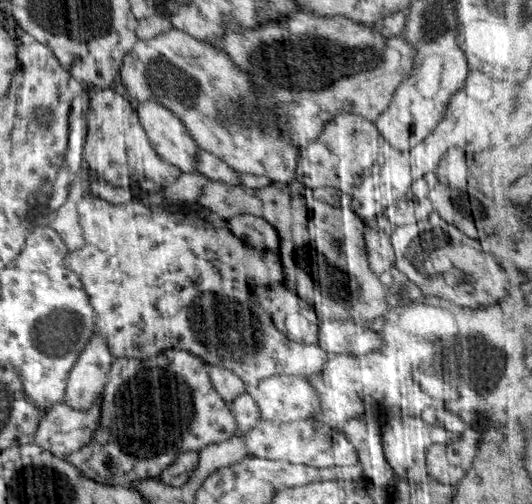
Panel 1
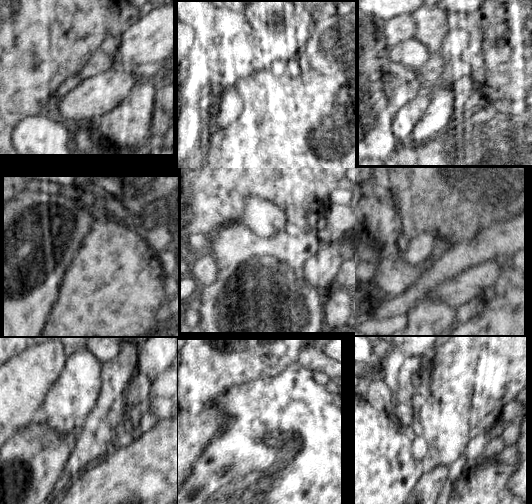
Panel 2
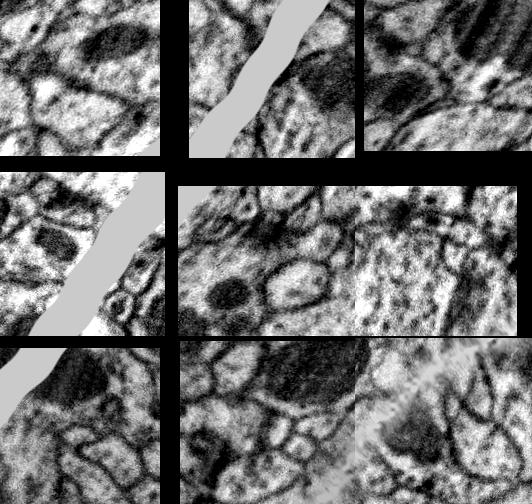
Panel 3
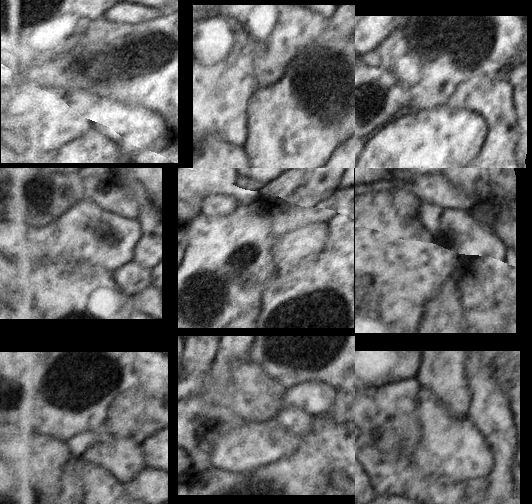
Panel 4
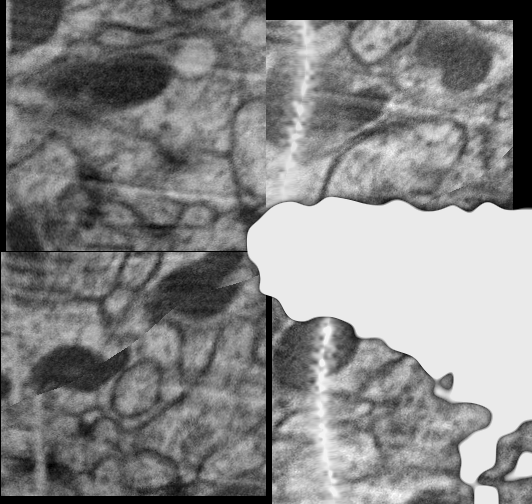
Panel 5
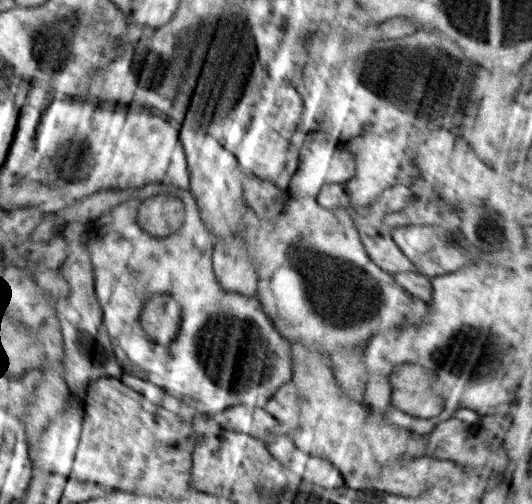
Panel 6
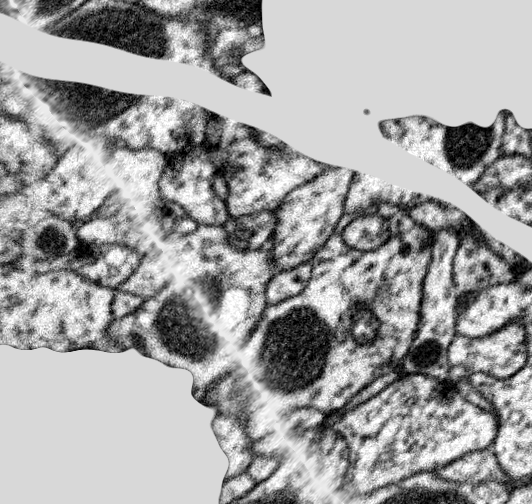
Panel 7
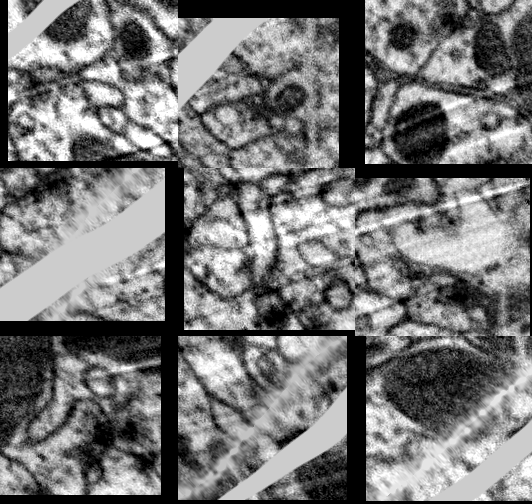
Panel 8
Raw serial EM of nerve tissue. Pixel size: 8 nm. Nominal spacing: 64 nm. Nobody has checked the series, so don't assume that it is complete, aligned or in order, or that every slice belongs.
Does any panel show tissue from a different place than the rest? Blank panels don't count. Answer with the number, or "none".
2

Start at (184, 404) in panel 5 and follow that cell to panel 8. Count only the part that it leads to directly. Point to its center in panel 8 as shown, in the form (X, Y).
(361, 319)

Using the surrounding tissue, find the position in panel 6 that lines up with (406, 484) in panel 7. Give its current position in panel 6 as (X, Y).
(129, 500)

